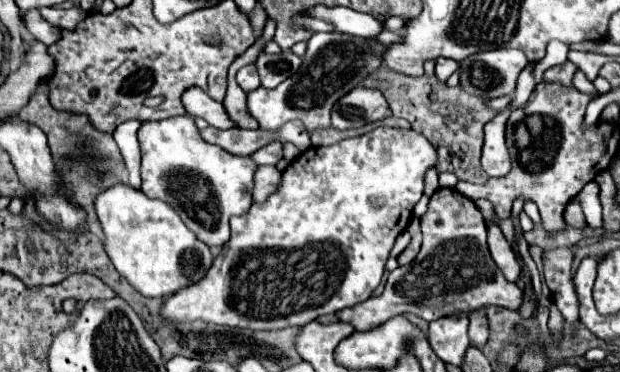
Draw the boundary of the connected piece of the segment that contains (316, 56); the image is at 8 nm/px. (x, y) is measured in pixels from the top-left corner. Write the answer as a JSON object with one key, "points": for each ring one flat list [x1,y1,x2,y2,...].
{"points":[[315,33,311,41,307,41,307,53,303,55,305,63,295,75,275,89,259,87,247,95,249,113,265,131,275,131,291,119,301,119,307,131,329,127,333,105,383,65,385,49,387,45,377,39,363,39,347,33]]}

